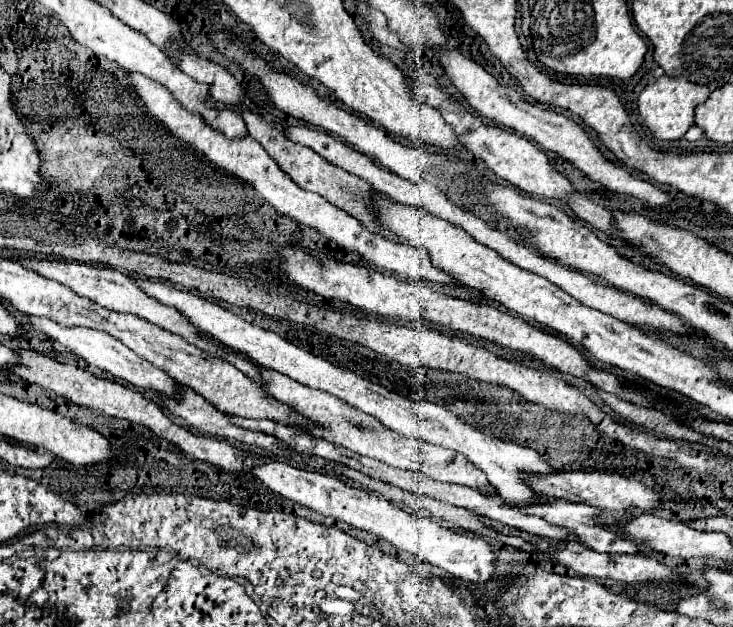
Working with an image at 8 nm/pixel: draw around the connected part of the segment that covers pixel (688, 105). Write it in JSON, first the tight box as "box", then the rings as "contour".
{"box":[637,76,709,140],"contour":[[[661,76],[653,84],[649,84],[637,100],[639,114],[649,128],[649,132],[659,140],[679,140],[683,134],[693,126],[693,108],[697,104],[703,104],[703,100],[709,96],[709,88],[697,86],[685,78],[669,78]]]}

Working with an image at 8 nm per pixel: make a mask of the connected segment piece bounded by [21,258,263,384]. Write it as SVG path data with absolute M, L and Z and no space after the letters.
M23 258L21 264L23 264L25 268L31 268L31 270L37 272L37 274L49 278L49 280L55 280L55 282L61 282L61 284L69 286L69 288L71 288L73 292L77 292L79 296L85 296L85 298L97 302L97 304L103 306L103 308L109 308L109 310L115 310L115 312L125 312L125 314L135 314L135 316L139 316L139 318L143 318L143 320L149 320L151 324L155 324L155 326L159 326L159 328L163 328L163 330L167 330L167 332L173 332L173 334L181 336L183 340L187 340L189 344L197 346L199 350L203 350L203 352L207 352L207 354L211 354L211 356L215 356L215 358L221 358L221 360L233 364L233 366L239 368L245 376L249 376L251 380L263 384L259 370L257 370L257 368L253 366L253 362L249 362L243 354L239 356L237 352L227 352L227 350L223 350L223 344L221 344L221 342L215 342L215 338L213 338L211 334L207 334L207 332L199 330L197 326L193 326L181 312L177 312L177 308L169 308L169 306L157 302L155 298L147 296L137 284L133 284L133 278L127 276L127 274L123 274L123 272L117 272L117 270L113 270L113 268L97 268L97 266L91 266L91 264L61 262L61 260L57 262L57 260L27 260L27 258Z

